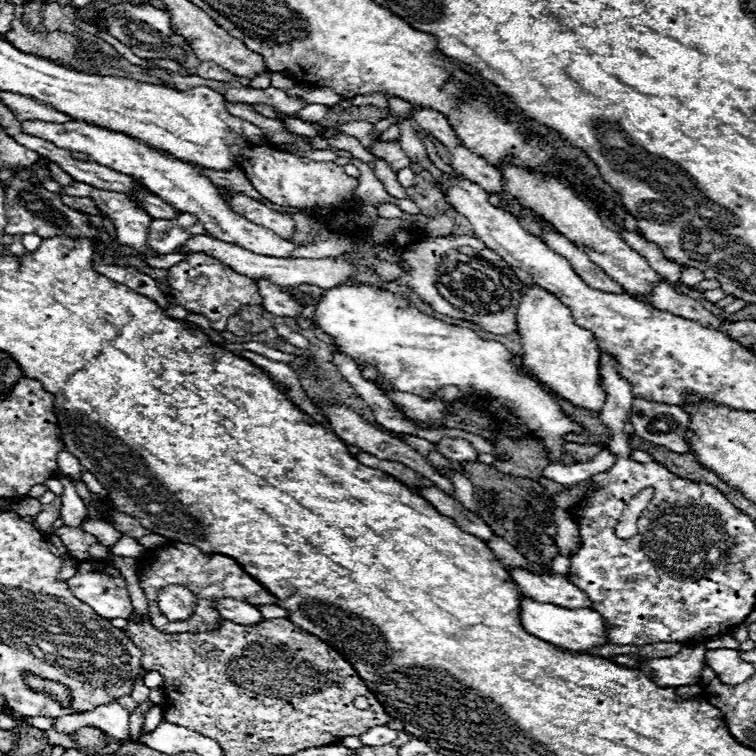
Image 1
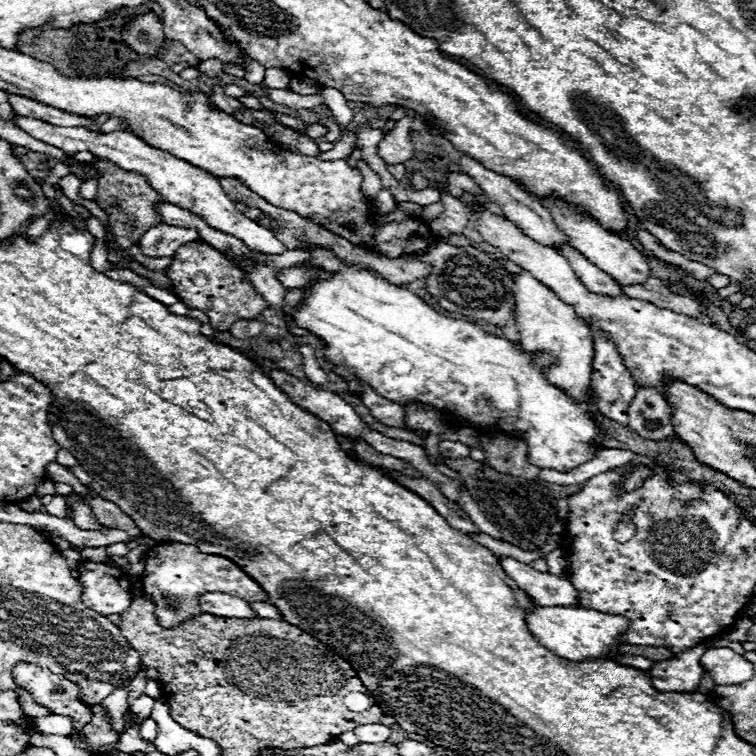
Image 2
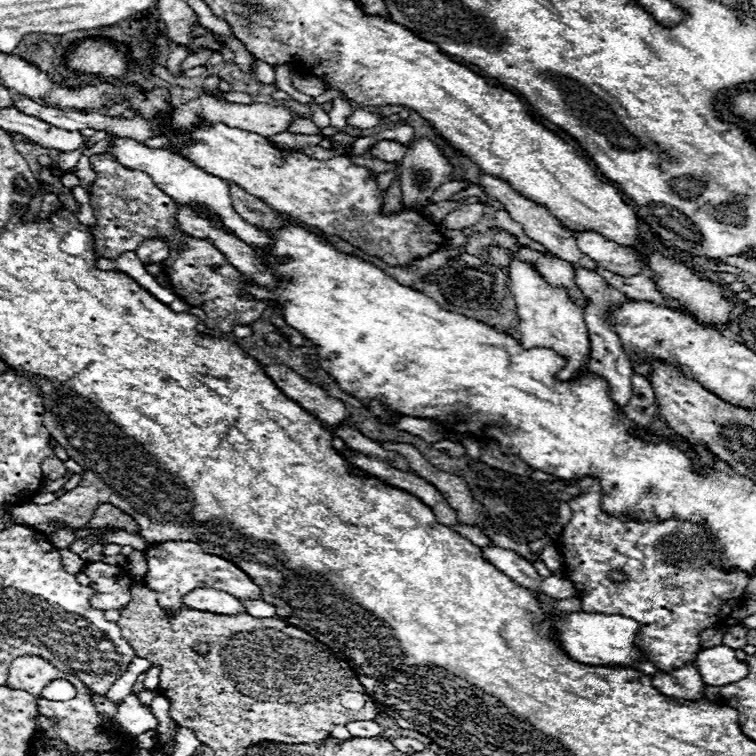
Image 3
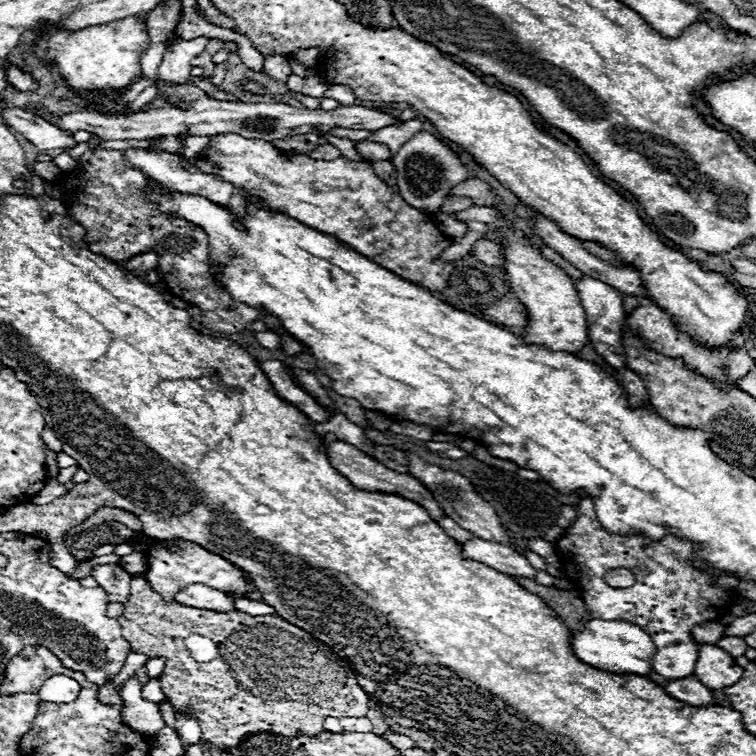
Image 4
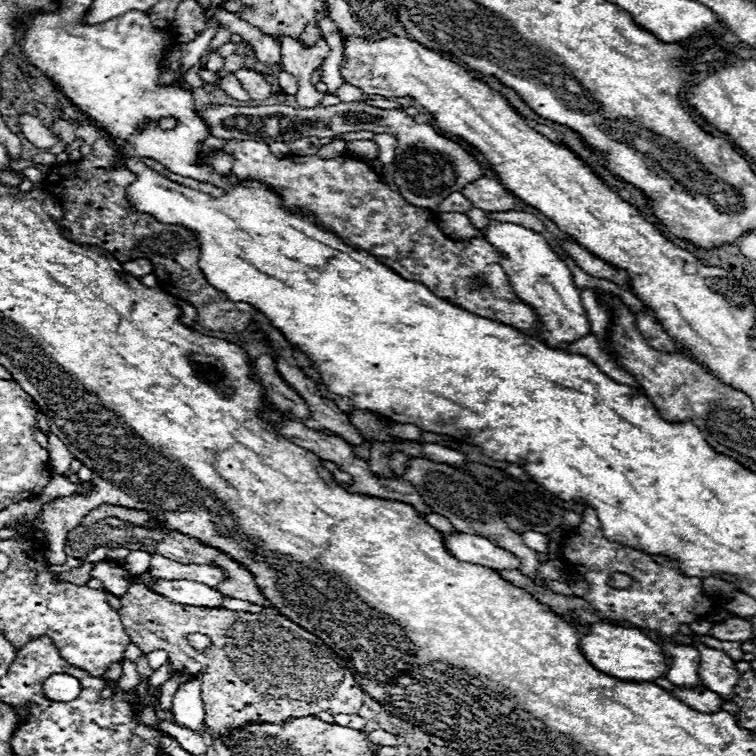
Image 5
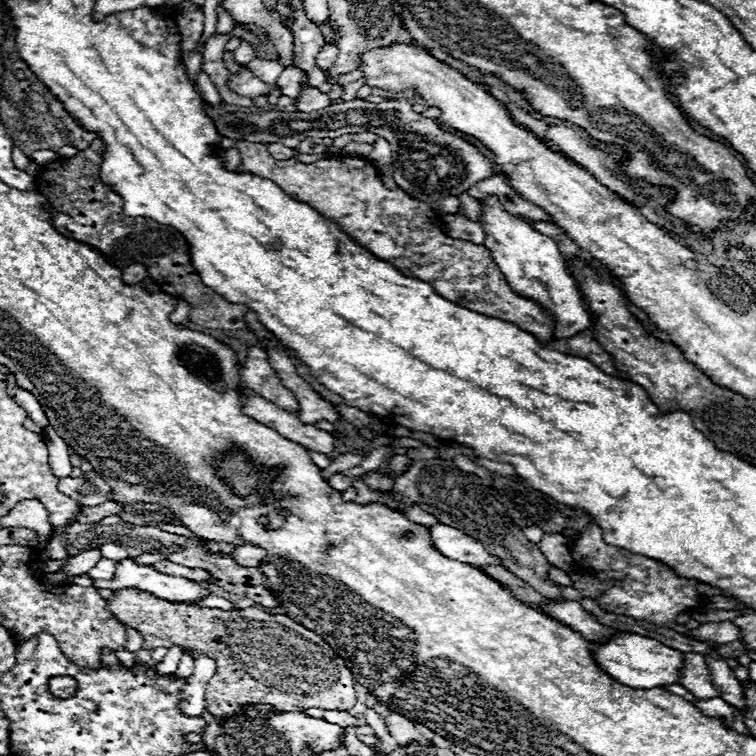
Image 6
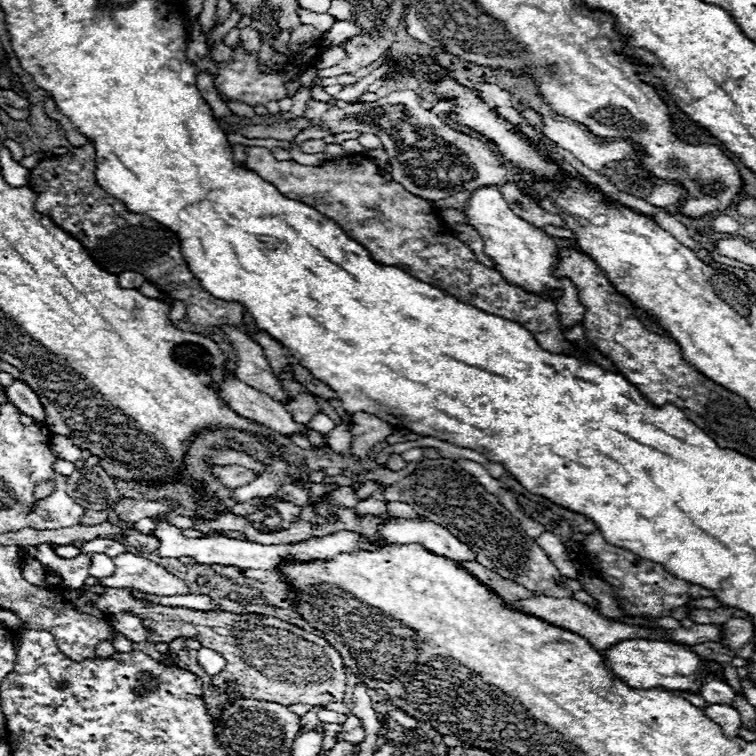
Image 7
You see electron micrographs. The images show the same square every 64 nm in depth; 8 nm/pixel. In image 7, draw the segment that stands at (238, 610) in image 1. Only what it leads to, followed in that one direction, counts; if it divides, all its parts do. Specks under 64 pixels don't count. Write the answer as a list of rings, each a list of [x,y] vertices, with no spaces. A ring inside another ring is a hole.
[[[134,552],[120,554],[114,558],[114,574],[108,579],[101,579],[100,586],[106,588],[136,588],[146,594],[156,596],[182,596],[190,594],[190,588],[178,576],[166,572],[156,562],[142,558]]]

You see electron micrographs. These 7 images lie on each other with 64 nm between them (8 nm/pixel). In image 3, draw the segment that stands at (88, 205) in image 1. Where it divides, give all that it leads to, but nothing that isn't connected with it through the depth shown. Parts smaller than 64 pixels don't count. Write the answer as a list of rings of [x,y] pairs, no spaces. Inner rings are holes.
[[[82,155],[76,165],[74,174],[81,180],[81,186],[90,194],[90,188],[96,179],[96,173],[91,168],[88,156]]]

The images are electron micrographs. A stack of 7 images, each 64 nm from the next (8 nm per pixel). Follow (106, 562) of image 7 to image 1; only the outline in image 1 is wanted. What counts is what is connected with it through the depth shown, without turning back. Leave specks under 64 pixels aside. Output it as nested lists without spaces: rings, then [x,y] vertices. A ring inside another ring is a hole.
[[[80,562],[76,576],[68,580],[68,590],[106,620],[126,620],[132,614],[124,576],[112,566]]]

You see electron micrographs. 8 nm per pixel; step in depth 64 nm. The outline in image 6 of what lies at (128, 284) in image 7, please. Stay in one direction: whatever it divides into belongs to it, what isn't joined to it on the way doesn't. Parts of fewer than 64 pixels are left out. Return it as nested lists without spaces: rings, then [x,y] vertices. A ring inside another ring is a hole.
[[[132,264],[122,270],[122,280],[126,284],[142,284],[142,280],[148,276],[144,264]]]

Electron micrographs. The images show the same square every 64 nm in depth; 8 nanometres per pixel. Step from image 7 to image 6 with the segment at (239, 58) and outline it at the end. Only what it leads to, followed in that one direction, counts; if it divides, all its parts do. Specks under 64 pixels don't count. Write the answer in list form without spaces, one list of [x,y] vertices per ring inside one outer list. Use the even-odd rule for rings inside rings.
[[[242,66],[242,72],[238,76],[232,76],[230,80],[232,90],[236,90],[238,94],[244,94],[248,98],[260,96],[260,94],[270,94],[270,86],[262,80],[258,80],[246,66]]]

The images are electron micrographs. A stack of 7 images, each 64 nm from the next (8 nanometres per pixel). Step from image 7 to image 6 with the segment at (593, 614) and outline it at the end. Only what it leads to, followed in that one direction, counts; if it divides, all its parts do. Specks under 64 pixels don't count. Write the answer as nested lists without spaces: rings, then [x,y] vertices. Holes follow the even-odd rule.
[[[566,600],[560,604],[538,604],[538,608],[550,614],[552,618],[560,620],[562,624],[570,626],[572,630],[580,632],[580,636],[584,636],[586,640],[604,640],[614,632],[618,632],[598,624],[578,602],[572,602],[572,600]]]

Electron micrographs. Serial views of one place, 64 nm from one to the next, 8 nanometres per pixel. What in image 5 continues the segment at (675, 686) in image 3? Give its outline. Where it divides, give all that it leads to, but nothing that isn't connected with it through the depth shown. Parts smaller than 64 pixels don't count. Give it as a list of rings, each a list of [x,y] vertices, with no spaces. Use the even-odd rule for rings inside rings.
[[[676,686],[674,690],[670,690],[676,698],[682,698],[688,706],[700,710],[700,712],[716,712],[722,710],[722,700],[716,692],[712,690],[700,690],[700,688],[684,688],[684,686]]]

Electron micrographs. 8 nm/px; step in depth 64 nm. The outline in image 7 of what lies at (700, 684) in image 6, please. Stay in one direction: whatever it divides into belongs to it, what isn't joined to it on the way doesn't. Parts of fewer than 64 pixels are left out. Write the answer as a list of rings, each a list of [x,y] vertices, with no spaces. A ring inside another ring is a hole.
[[[704,678],[704,684],[700,688],[700,696],[706,702],[726,702],[726,704],[732,704],[734,690],[726,682],[712,680],[712,678]]]

